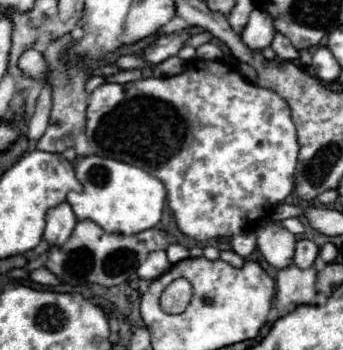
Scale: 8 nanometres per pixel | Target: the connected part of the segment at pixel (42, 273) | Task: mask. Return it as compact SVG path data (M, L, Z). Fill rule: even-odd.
M45 267L32 271L29 275L29 280L45 286L56 286L62 283L54 274L52 274Z

